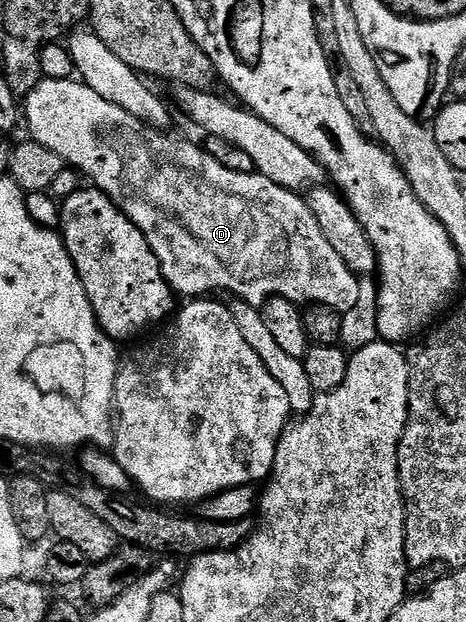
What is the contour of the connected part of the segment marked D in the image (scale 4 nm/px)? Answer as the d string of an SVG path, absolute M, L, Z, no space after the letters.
M45 78L23 100L22 115L26 123L28 119L28 135L32 141L44 146L51 153L57 154L69 168L79 172L87 182L89 179L92 182L89 184L95 190L110 197L110 201L114 201L116 208L122 213L126 213L126 217L130 217L130 221L134 221L134 225L138 225L138 229L146 237L154 257L158 259L158 265L162 269L166 281L177 296L208 297L216 293L212 291L225 291L226 294L233 295L231 297L233 300L248 303L249 306L257 309L263 307L264 302L268 299L282 298L289 299L290 302L297 305L316 304L332 307L341 313L353 309L357 304L359 278L344 264L342 257L338 257L338 253L334 253L334 249L322 233L322 225L318 225L314 213L310 213L307 202L297 192L287 191L282 185L274 185L274 181L261 175L234 173L234 169L226 169L226 165L218 165L218 161L214 161L214 157L210 157L210 153L206 153L199 142L183 143L180 139L171 139L171 134L158 131L155 127L147 127L145 123L138 121L138 117L126 113L126 109L118 109L118 105L110 105L110 101L102 101L102 97L98 97L98 93L94 93L94 89L90 89L75 78L62 81Z

